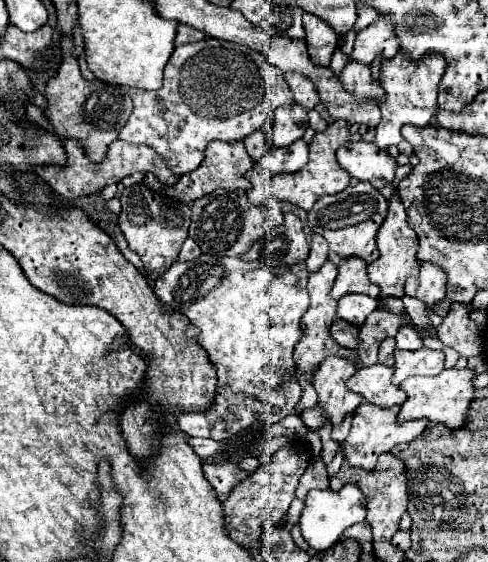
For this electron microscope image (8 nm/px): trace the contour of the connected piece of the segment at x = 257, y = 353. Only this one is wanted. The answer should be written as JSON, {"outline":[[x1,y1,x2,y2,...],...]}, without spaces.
{"outline":[[200,255,198,259,194,259,194,263,180,263,176,261,156,283,154,283,154,293,160,301,162,307,166,309,172,309,172,311,178,311,182,315,186,315,190,319,190,323,194,323,198,329,200,329,200,335,198,335,198,341,200,345,208,351,208,357,210,357,210,363,214,365,216,369,216,397,214,397,214,403,212,403,212,411,198,411,198,413,186,413,186,411,180,411,178,413,178,427,182,433,186,433,188,437,210,437,210,439,228,439,230,435,236,435,238,431,250,427,252,423,256,421,263,421,266,426,273,425,282,421,286,415,290,415,296,407,296,403,300,401,302,397,302,387,298,385,296,381,296,367,294,367,294,361,292,361,292,353,294,353,294,343,298,343,298,339,302,337,302,329,300,329,300,319,302,315,306,313,306,307,310,303,308,295,306,295,306,283,308,283,308,275,306,275,306,263,296,263,294,267,290,267,288,271,284,273,278,273,276,269,260,263,260,261,242,261,240,257,212,257,212,255]]}

